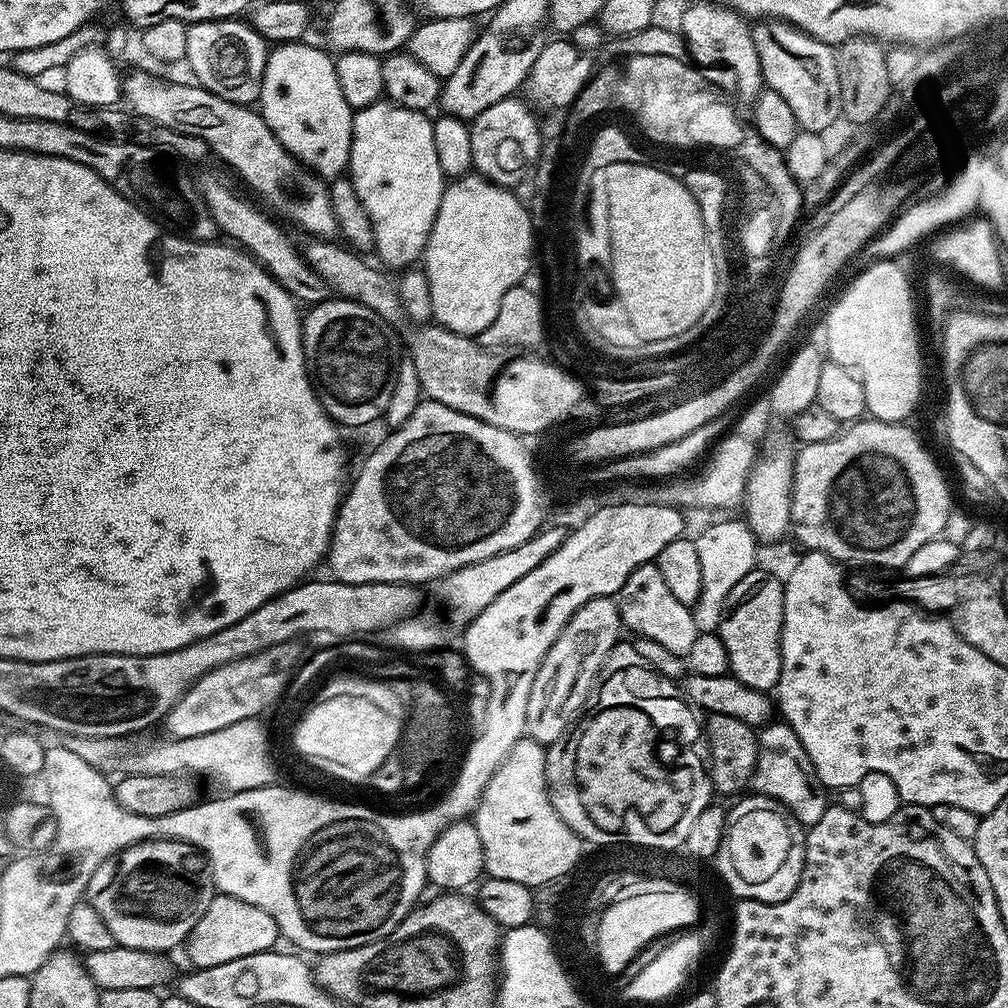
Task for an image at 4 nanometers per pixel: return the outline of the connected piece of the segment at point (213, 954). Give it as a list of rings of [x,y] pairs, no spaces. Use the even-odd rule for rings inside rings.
[[[213,895],[208,901],[202,918],[190,930],[186,941],[188,960],[193,969],[222,966],[222,962],[234,962],[234,958],[246,958],[246,954],[267,952],[277,947],[278,933],[274,918],[256,906],[250,906],[233,896]]]

